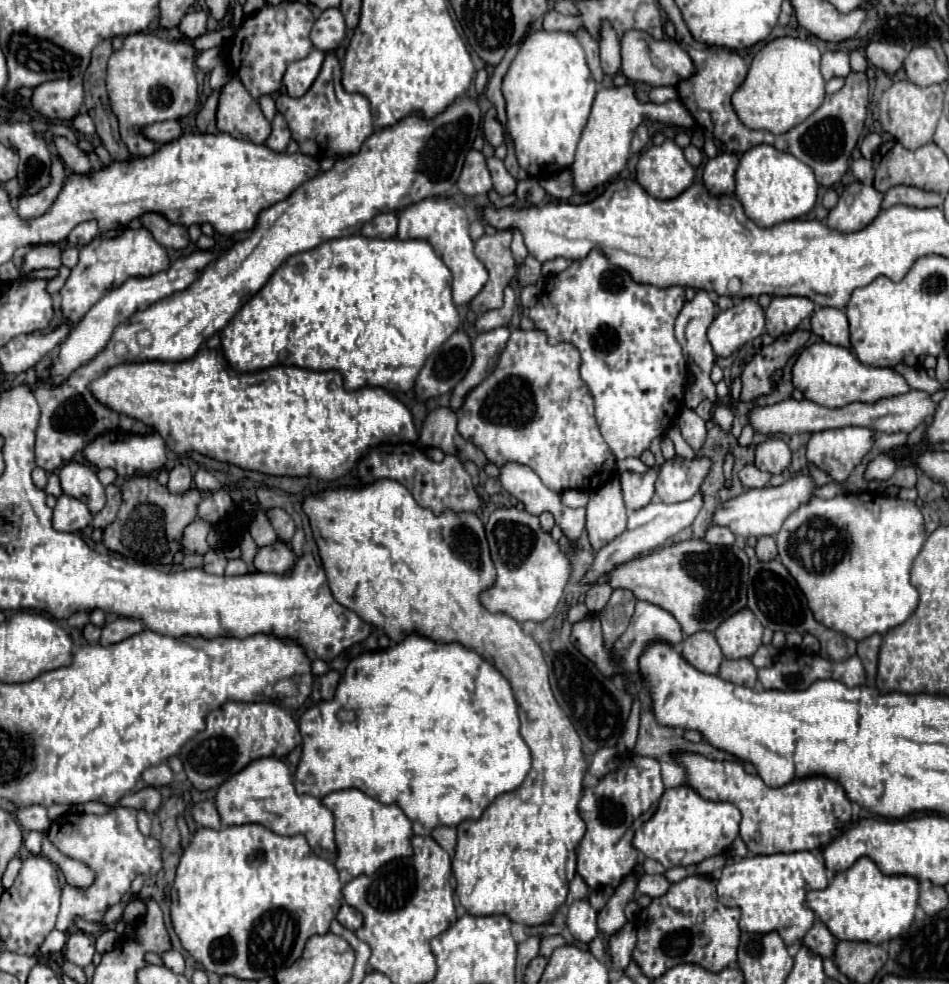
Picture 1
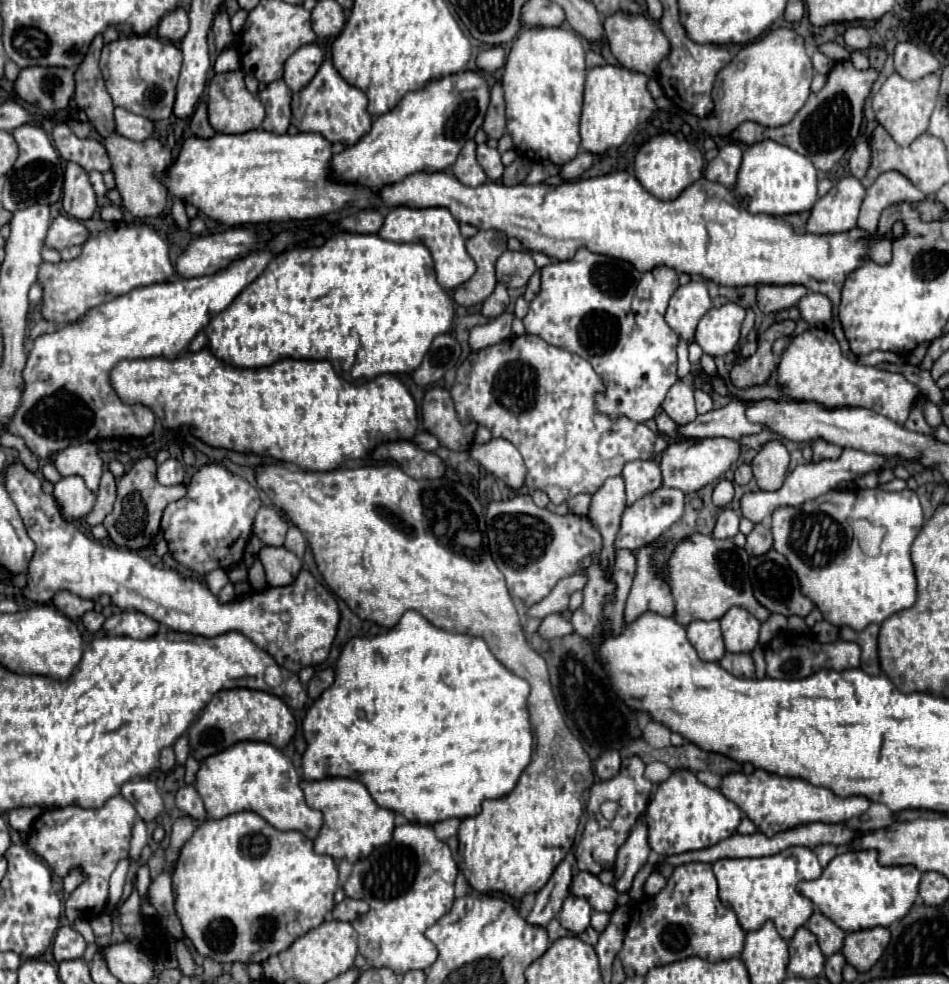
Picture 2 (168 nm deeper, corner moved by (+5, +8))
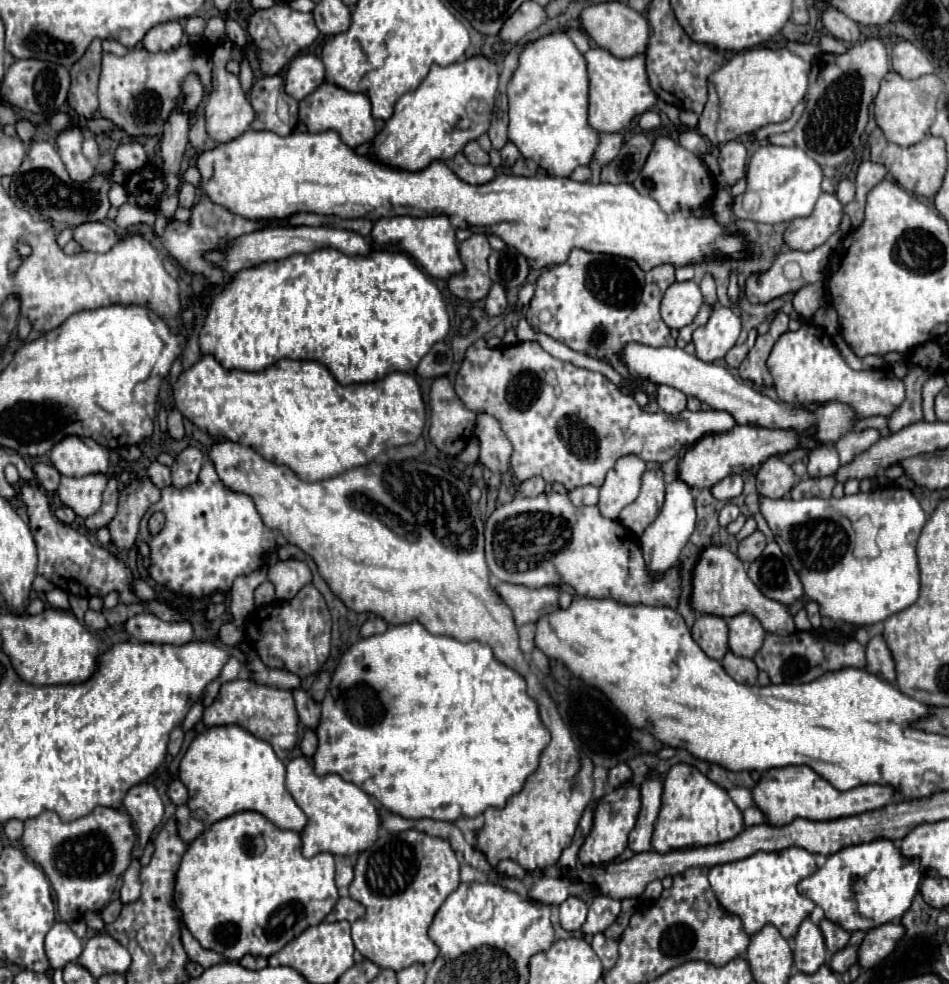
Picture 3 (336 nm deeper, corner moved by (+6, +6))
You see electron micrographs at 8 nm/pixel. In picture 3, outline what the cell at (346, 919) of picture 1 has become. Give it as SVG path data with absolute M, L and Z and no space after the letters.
M342 897L336 907L332 909L332 913L328 915L328 921L350 921L354 923L356 919L360 919L364 915L364 905L350 899L350 897Z

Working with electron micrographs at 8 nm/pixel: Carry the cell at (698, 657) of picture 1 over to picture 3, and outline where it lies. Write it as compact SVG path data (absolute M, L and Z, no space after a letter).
M700 615L692 627L692 637L716 661L728 653L728 625L722 617Z

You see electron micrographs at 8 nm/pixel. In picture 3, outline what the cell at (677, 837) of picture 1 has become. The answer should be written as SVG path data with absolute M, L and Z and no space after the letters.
M676 763L664 779L662 809L652 835L652 849L666 853L672 849L704 847L736 837L744 829L742 811L732 803L726 789L712 783L696 767L686 763Z

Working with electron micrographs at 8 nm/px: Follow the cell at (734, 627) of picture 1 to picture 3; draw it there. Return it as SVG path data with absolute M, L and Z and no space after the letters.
M742 613L728 619L730 651L738 657L754 657L764 643L764 627L754 615Z

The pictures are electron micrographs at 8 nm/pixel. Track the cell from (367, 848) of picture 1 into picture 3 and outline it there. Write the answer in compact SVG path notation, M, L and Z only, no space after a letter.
M296 757L286 765L286 787L308 817L308 823L300 831L304 857L314 857L322 851L342 857L356 855L376 841L380 829L378 807L360 787L344 781L340 775L318 777L306 757Z

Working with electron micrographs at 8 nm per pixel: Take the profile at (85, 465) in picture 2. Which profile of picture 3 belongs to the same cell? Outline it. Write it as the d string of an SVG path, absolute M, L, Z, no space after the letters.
M64 437L50 451L50 463L68 477L84 477L88 473L108 473L110 451L86 437Z

